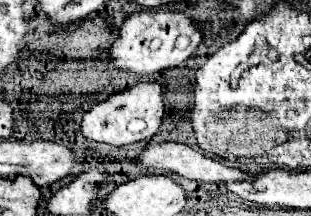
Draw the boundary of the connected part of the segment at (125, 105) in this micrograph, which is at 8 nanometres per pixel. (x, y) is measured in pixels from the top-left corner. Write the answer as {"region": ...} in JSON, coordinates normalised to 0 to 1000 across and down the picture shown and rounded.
{"region":[[[444,380],[424,407],[367,426],[347,463],[309,481],[264,546],[264,611],[302,657],[399,676],[450,648],[482,648],[521,574],[527,537],[527,398],[514,380]]]}

